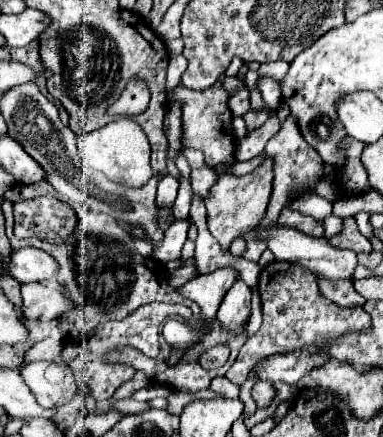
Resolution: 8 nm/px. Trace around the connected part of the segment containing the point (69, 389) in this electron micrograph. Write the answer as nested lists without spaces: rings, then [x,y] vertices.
[[[33,361],[23,367],[23,381],[43,409],[57,409],[77,395],[73,371],[55,361]]]

